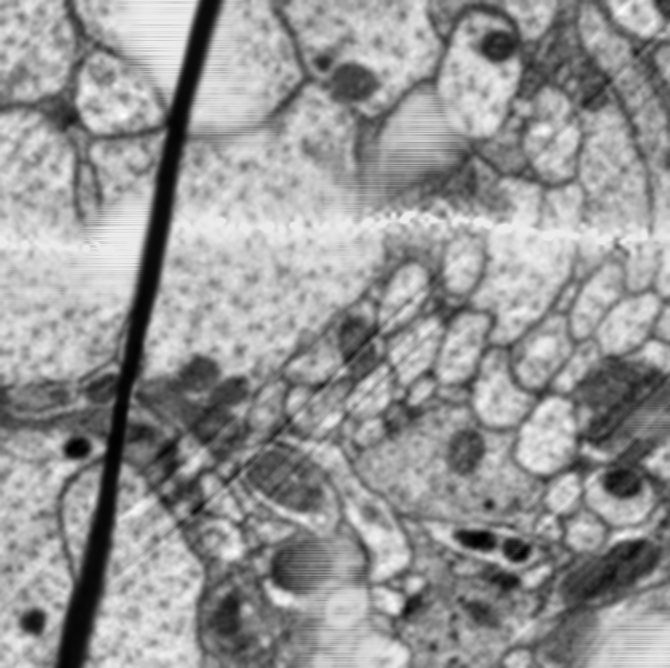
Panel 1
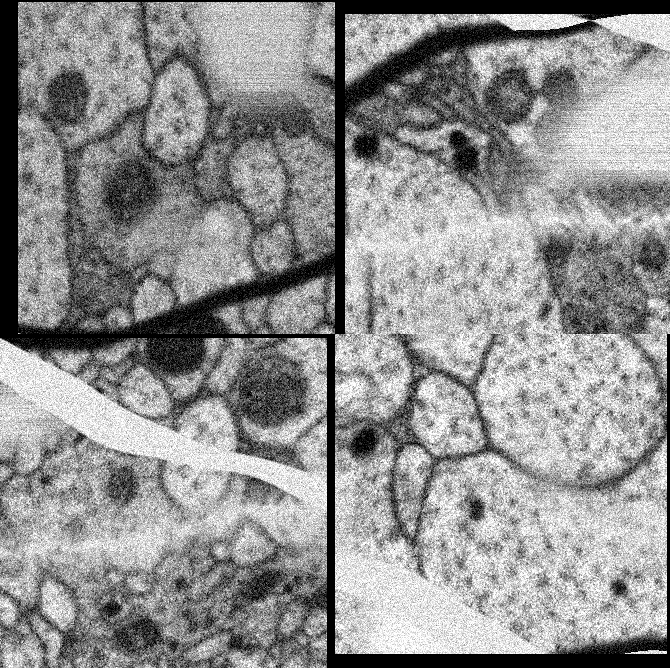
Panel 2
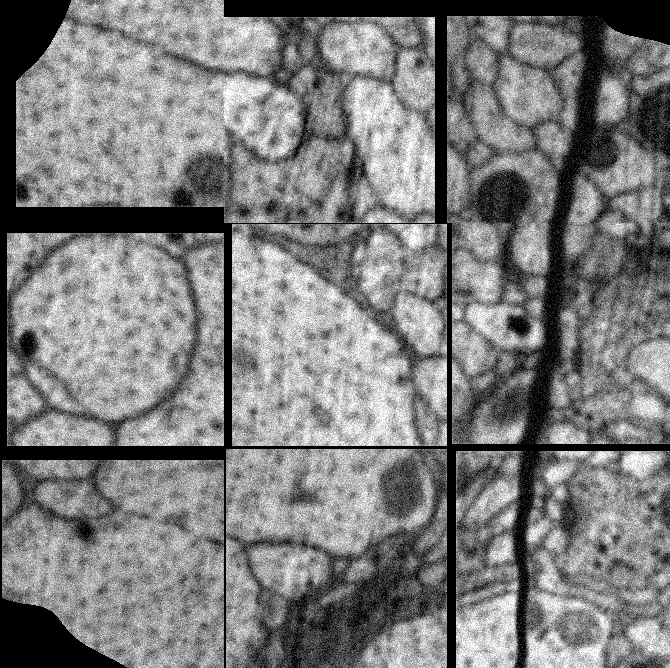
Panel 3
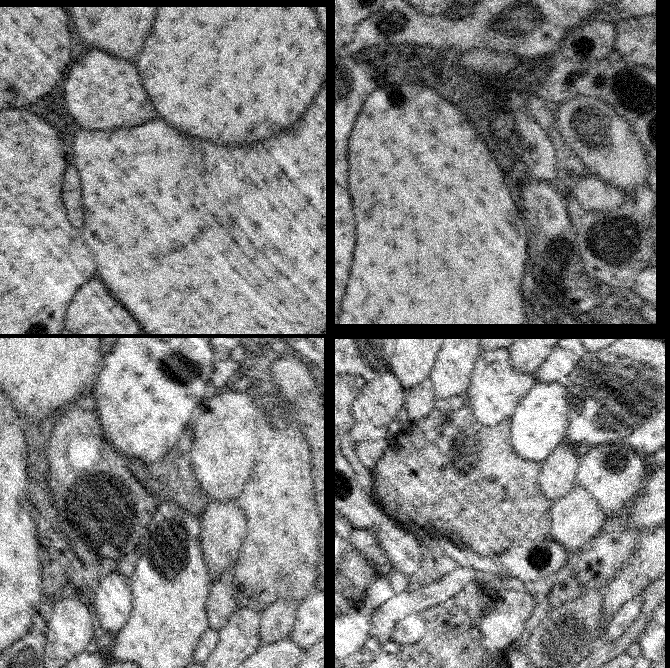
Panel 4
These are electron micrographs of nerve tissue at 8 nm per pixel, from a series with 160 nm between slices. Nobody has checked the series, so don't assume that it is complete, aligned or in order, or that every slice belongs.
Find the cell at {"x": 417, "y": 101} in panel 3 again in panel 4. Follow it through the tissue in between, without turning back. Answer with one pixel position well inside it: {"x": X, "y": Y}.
{"x": 223, "y": 530}

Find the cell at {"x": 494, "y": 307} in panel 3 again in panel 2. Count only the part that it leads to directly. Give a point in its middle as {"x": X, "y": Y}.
{"x": 31, "y": 451}

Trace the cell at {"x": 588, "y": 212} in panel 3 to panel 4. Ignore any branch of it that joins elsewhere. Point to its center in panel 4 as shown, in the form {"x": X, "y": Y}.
{"x": 540, "y": 421}

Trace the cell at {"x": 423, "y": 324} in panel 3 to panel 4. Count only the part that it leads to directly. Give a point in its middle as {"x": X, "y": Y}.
{"x": 71, "y": 631}

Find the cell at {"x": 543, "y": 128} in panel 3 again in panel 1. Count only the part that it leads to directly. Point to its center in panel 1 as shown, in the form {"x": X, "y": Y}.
{"x": 586, "y": 354}

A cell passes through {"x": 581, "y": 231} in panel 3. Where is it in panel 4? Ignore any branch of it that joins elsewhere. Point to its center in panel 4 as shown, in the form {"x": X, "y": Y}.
{"x": 444, "y": 478}

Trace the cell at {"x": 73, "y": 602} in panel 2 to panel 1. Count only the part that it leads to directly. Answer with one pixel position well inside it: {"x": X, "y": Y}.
{"x": 390, "y": 556}

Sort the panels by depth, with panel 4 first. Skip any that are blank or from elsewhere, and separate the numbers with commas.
4, 1, 2, 3

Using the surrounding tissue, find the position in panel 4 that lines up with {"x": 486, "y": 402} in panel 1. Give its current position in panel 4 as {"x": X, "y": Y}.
{"x": 486, "y": 411}

